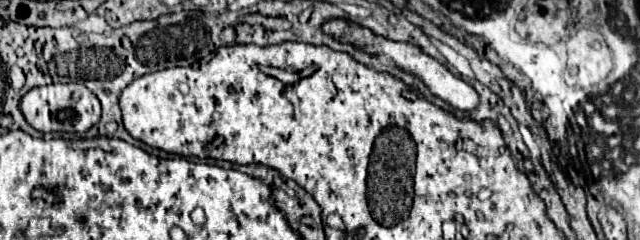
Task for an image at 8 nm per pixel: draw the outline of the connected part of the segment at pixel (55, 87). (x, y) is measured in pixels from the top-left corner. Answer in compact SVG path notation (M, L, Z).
M49 84L31 88L19 104L25 120L39 132L87 132L101 118L101 106L91 90L77 84Z

